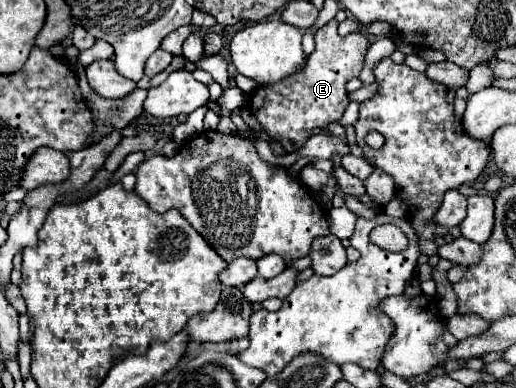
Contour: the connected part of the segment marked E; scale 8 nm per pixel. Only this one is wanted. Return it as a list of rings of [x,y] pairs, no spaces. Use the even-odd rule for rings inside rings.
[[[331,19],[317,31],[315,51],[307,57],[303,69],[291,75],[291,79],[283,79],[283,83],[267,87],[257,87],[251,93],[251,113],[259,119],[265,133],[277,139],[287,153],[301,149],[313,129],[321,129],[323,125],[341,119],[345,107],[349,105],[345,83],[353,77],[359,77],[363,69],[363,53],[367,51],[369,41],[363,37],[363,33],[349,33],[347,37],[341,37],[337,33],[337,25],[337,19]]]

